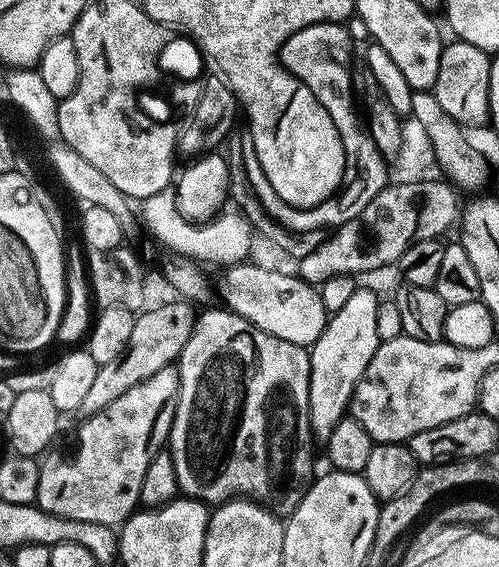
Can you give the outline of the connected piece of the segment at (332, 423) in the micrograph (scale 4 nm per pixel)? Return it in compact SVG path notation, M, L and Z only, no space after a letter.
M353 293L347 304L326 320L324 331L309 349L309 427L318 442L328 442L331 431L349 413L355 387L375 355L379 344L375 331L378 304L379 297L373 293Z

